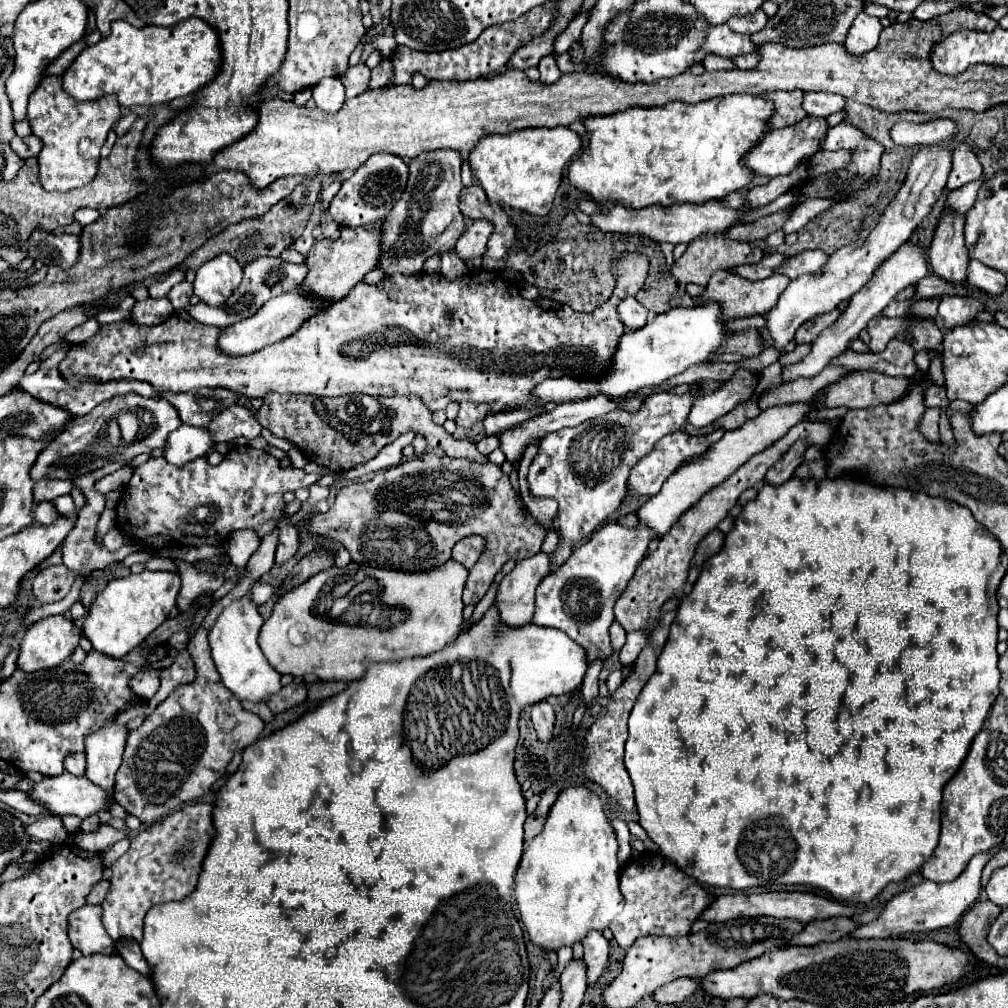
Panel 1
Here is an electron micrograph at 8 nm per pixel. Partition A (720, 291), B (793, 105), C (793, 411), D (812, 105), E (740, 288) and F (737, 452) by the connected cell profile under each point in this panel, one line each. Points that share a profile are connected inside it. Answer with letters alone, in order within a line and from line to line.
A E
B
C F
D

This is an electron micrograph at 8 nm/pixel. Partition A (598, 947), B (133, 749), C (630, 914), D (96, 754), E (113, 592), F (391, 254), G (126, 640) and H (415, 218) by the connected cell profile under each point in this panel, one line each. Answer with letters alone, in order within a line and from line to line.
A
B
C
D
E G
F H

